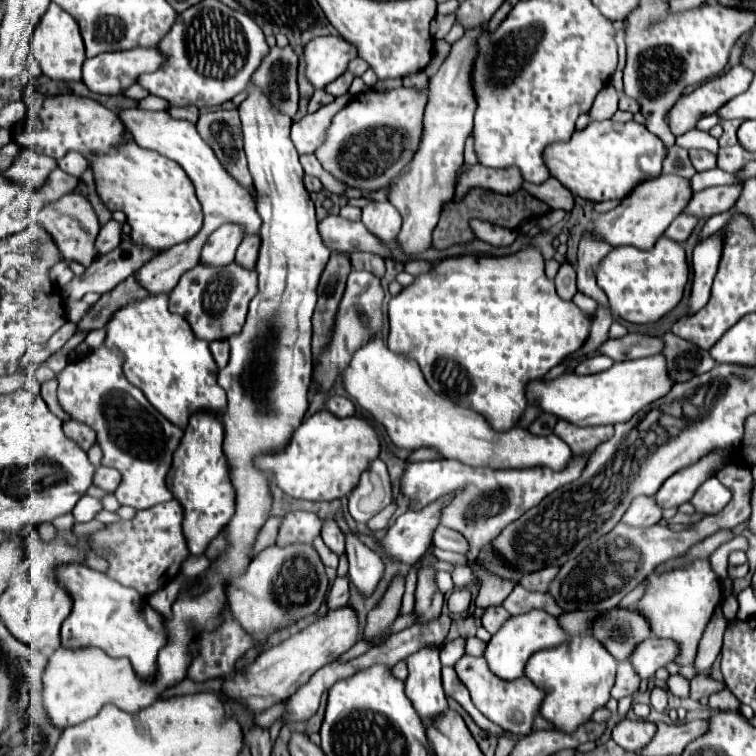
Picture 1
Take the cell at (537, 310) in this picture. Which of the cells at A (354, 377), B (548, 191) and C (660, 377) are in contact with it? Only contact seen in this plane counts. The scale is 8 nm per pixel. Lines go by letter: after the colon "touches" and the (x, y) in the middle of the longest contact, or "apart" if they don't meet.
A: touches (444, 396)
B: apart
C: touches (527, 387)

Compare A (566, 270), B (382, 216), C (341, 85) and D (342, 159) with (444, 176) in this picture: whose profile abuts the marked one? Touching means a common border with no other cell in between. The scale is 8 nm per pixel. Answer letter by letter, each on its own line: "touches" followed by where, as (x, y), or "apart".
A: apart
B: touches (399, 214)
C: apart
D: touches (423, 128)

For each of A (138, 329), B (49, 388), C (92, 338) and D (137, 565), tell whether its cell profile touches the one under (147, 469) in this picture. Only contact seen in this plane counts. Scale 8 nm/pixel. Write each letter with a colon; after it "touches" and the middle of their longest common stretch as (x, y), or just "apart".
A: touches (141, 390)
B: touches (59, 402)
C: touches (95, 348)
D: touches (155, 505)

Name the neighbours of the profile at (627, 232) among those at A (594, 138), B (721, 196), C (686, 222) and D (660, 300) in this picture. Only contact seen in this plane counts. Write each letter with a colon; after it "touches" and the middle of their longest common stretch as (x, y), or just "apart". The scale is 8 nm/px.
A: touches (640, 182)
B: touches (688, 202)
C: touches (671, 222)
D: touches (637, 247)

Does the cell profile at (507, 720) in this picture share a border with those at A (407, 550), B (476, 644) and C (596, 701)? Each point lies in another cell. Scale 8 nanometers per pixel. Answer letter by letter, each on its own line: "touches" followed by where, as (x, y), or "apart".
A: apart
B: touches (474, 656)
C: touches (537, 688)

